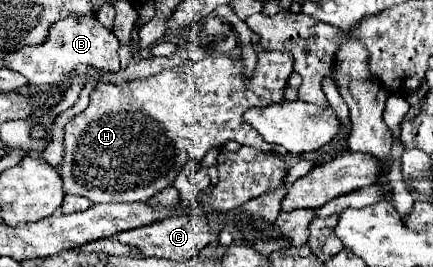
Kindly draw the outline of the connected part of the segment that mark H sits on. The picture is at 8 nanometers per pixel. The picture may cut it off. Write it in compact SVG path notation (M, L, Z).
M261 51L251 83L243 83L243 61L231 55L209 53L203 61L183 63L175 69L161 71L157 75L125 81L125 83L103 83L91 93L89 107L75 115L65 125L63 141L63 163L59 175L63 179L63 191L69 195L87 197L91 203L135 203L149 201L161 189L173 185L177 173L191 159L203 159L203 155L225 141L237 141L239 145L255 147L259 151L273 151L261 135L243 121L243 113L249 107L265 107L283 99L283 87L293 71L293 57L283 51Z

